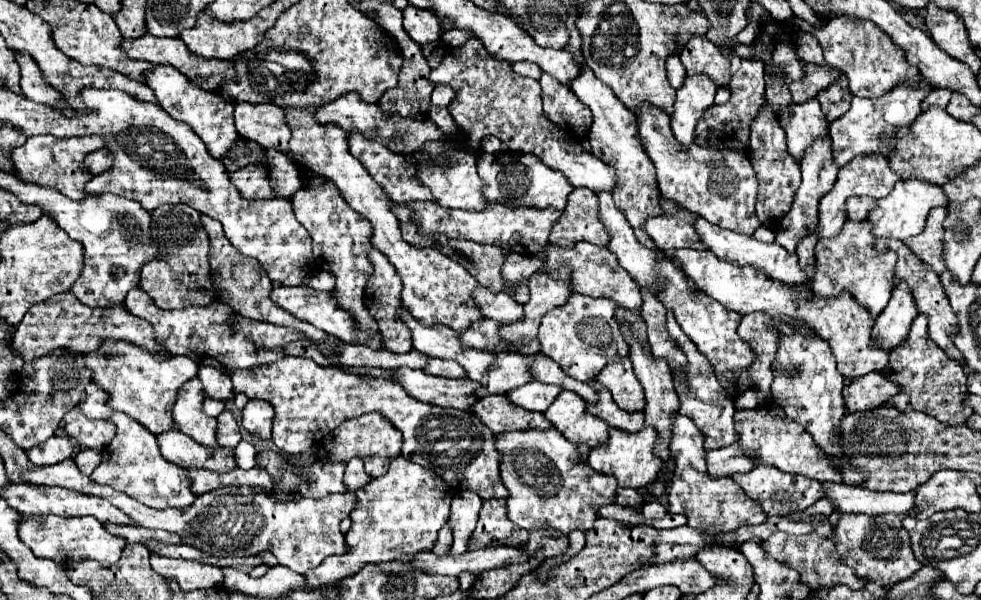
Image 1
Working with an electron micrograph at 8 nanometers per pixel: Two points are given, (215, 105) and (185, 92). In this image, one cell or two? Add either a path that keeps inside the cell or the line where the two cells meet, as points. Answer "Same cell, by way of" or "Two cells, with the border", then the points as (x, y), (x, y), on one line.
Same cell, by way of (202, 96)

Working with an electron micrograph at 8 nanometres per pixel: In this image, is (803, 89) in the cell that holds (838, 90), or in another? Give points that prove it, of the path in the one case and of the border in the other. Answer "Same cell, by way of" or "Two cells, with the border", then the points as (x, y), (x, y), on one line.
Two cells, with the border (816, 97), (818, 92), (826, 89), (827, 85), (830, 85), (836, 76)

